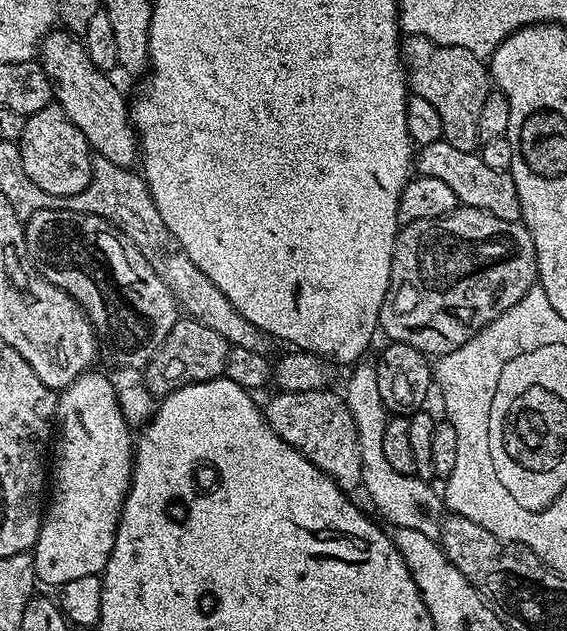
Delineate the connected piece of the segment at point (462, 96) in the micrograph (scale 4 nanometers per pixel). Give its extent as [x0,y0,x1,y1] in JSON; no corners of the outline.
[400,35,490,152]

